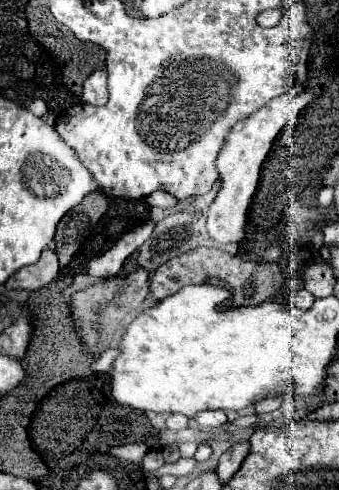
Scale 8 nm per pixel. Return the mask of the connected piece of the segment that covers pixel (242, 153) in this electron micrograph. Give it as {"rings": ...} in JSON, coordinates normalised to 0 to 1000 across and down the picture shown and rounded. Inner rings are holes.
{"rings":[[[894,186],[882,194],[841,190],[829,198],[799,202],[788,214],[740,231],[729,243],[711,243],[705,251],[693,251],[693,259],[676,267],[634,324],[646,365],[652,365],[652,386],[611,431],[611,471],[634,492],[705,496],[723,484],[729,431],[752,398],[758,373],[767,371],[773,337],[805,300],[805,288],[847,251],[882,239],[882,231],[917,210],[917,202],[923,202],[923,190],[912,186]]]}

